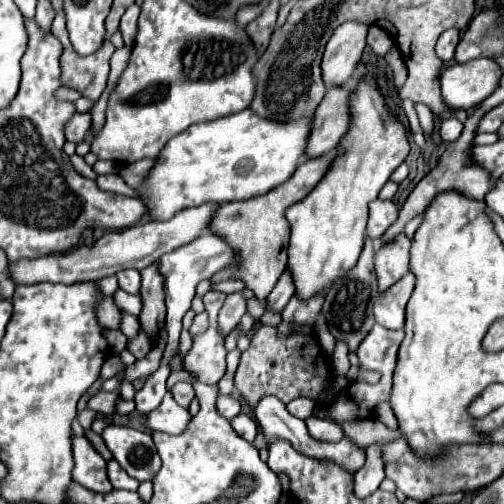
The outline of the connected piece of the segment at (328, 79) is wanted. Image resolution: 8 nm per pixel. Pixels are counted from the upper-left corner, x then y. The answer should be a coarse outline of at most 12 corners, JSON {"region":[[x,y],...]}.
{"region":[[345,22],[323,54],[325,86],[349,82],[367,24]]}

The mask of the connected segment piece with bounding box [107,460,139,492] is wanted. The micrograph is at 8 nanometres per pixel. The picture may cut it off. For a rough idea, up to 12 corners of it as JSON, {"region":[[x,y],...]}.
{"region":[[115,460],[107,462],[107,476],[115,490],[139,488]]}

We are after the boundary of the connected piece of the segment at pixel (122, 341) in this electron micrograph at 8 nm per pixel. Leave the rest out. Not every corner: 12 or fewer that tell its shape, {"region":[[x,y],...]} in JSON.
{"region":[[105,329],[113,353],[126,349],[128,339],[120,330]]}

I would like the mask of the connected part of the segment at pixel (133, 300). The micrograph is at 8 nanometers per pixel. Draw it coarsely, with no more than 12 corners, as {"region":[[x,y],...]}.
{"region":[[115,292],[115,304],[125,312],[141,312],[141,296]]}

